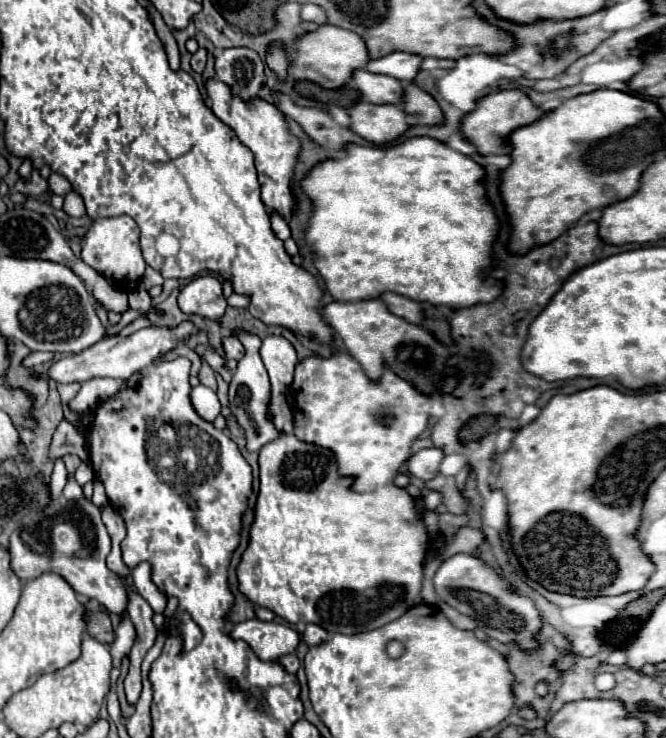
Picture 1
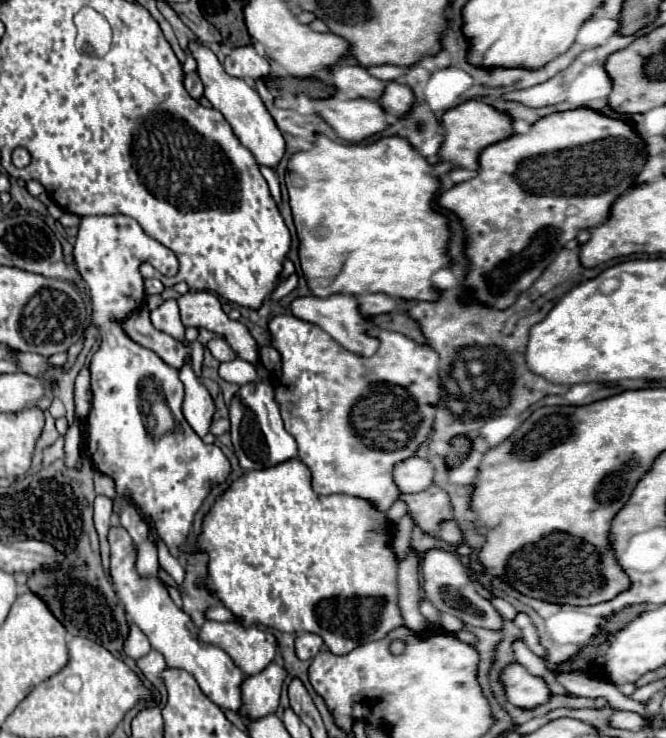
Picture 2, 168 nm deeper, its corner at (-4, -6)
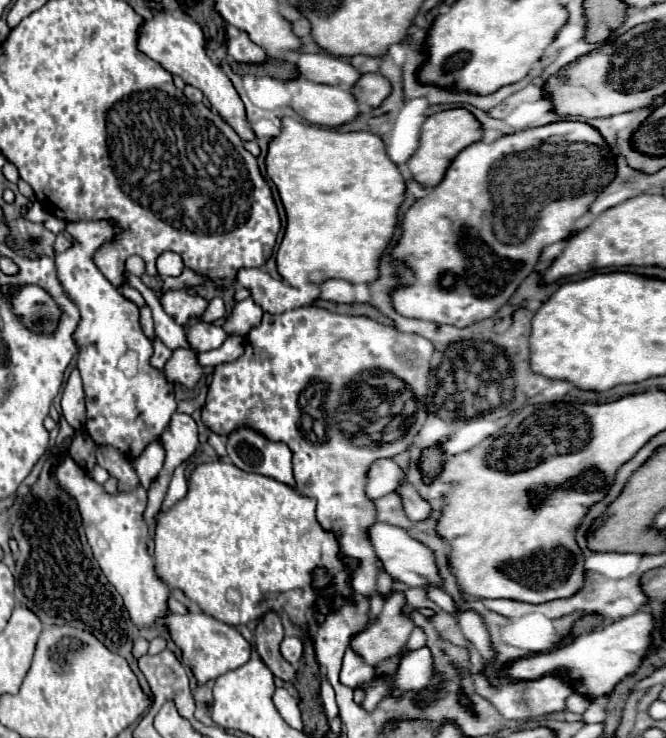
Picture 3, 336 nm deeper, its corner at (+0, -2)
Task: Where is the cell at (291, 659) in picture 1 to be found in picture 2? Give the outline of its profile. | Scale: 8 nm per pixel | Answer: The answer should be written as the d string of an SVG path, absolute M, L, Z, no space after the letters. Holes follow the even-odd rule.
M276 661L270 663L258 675L246 677L242 685L242 701L244 701L242 711L248 717L262 717L274 713L278 709L280 689L286 677L288 677L286 667Z

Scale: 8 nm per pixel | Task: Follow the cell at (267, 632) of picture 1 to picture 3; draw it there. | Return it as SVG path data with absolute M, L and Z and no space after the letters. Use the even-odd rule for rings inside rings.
M168 611L164 617L156 619L156 627L164 627L168 631L170 639L182 651L182 661L184 661L184 665L188 665L192 669L198 685L204 685L210 679L216 679L218 675L244 665L252 655L250 643L234 627L230 627L206 613L178 615L178 613Z

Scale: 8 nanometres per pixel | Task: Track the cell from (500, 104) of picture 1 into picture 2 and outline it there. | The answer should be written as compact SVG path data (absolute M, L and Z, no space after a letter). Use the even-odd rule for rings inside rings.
M474 99L464 101L458 107L446 111L444 117L442 117L442 125L446 129L446 139L444 139L444 145L442 145L442 149L440 149L438 155L444 161L456 163L462 169L478 169L478 155L488 145L514 135L512 117L508 113L498 111L492 105L486 105L486 103L474 101Z

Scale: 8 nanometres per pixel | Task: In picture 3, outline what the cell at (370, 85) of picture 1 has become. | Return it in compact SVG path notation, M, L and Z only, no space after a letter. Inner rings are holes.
M300 53L296 65L298 73L314 83L350 89L360 79L360 73L354 71L346 59L338 59L326 53Z

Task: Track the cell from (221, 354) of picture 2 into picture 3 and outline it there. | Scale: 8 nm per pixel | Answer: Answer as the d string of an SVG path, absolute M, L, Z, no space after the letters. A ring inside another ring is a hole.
M192 321L186 331L186 341L196 351L218 349L226 337L228 337L228 333L222 327L212 325L212 323L204 323L204 321Z

